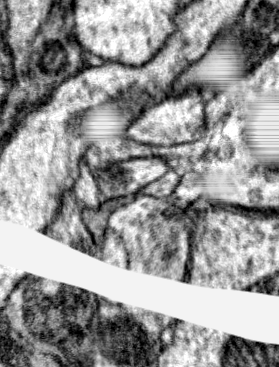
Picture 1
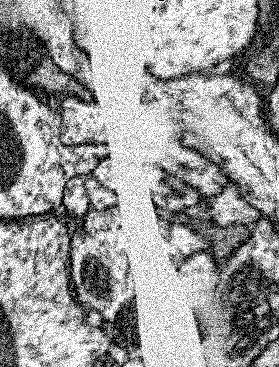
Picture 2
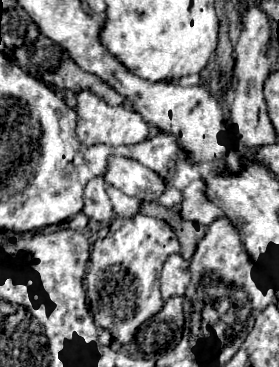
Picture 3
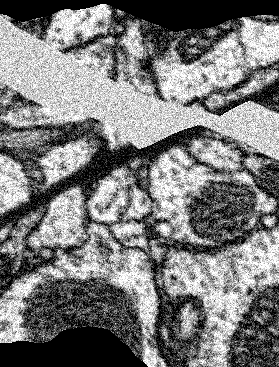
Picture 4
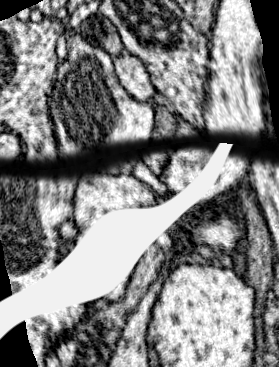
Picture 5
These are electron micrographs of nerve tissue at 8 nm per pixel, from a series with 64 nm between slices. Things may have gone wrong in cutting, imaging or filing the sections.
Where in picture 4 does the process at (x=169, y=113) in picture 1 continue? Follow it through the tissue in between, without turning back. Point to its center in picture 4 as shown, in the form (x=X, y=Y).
(x=64, y=226)

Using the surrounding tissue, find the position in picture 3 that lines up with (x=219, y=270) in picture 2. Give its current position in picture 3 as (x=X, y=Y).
(x=184, y=266)

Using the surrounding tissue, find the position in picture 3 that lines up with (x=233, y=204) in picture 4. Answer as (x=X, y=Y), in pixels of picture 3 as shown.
(x=124, y=304)

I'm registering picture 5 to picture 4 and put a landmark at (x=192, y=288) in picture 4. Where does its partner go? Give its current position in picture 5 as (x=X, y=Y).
(x=25, y=137)

